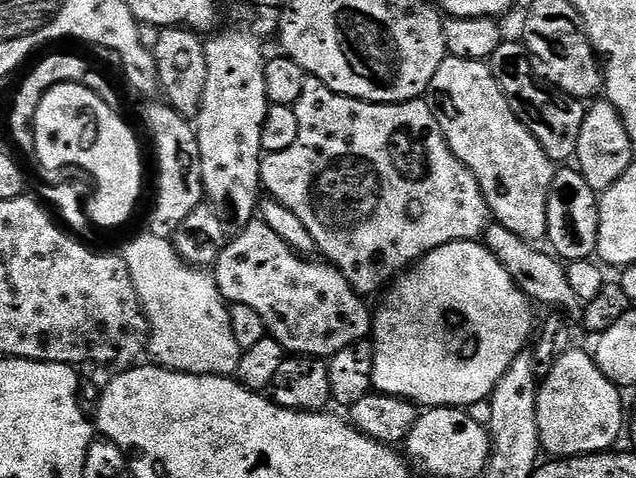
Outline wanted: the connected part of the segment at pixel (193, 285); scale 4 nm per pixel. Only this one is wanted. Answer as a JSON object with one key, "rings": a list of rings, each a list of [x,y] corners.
{"rings":[[[149,233],[136,236],[120,251],[120,258],[126,262],[146,322],[150,324],[148,351],[154,354],[153,362],[193,375],[237,376],[243,349],[236,345],[230,309],[213,274],[185,263],[170,239]]]}

